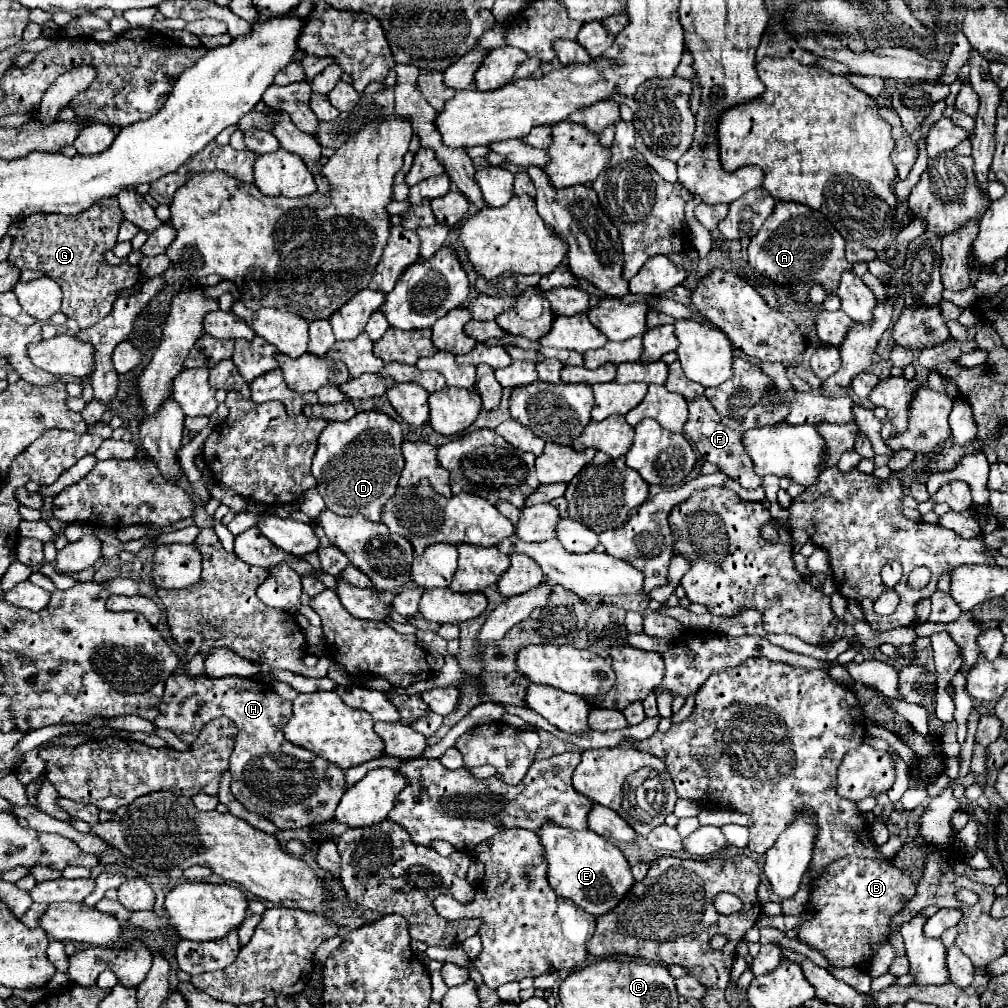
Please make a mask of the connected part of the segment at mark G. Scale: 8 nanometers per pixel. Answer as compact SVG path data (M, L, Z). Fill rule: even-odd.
M102 200L96 208L88 208L80 216L28 216L8 230L13 239L8 260L22 270L40 270L56 280L64 292L62 312L76 320L82 330L90 328L110 314L122 290L140 282L138 266L110 266L104 262L104 252L116 244L116 232L122 220L118 200Z

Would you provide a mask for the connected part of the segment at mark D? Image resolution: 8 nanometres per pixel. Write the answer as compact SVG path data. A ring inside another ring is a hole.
M360 412L348 422L328 422L318 438L318 450L314 454L312 476L318 482L318 492L326 502L326 508L338 516L362 514L370 522L382 520L384 504L396 494L398 478L404 466L402 458L402 426L382 412Z

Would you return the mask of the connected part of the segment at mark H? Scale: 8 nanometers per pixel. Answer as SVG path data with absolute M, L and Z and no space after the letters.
M172 674L166 680L164 698L160 702L160 714L154 720L158 728L172 730L180 740L186 744L192 744L196 736L200 734L202 726L216 718L230 718L234 720L238 734L236 744L230 756L230 774L232 774L232 794L236 800L250 812L256 812L262 818L268 818L278 828L306 828L316 822L328 822L334 820L334 810L344 794L344 770L336 768L334 764L328 764L328 760L304 750L296 748L294 744L288 744L284 740L282 728L292 716L292 704L286 700L280 700L266 682L252 680L252 678L240 678L240 676L222 676L222 678L210 678L210 676L188 676L188 674Z

